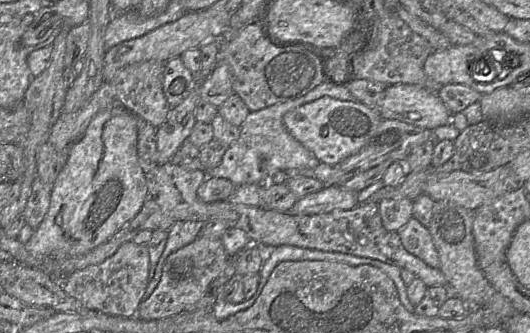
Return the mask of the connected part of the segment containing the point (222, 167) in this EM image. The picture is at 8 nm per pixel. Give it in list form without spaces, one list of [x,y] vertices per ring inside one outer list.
[[[323,82],[299,98],[249,112],[240,126],[239,138],[228,146],[217,167],[205,171],[206,177],[225,178],[236,187],[245,184],[259,185],[268,182],[270,176],[276,171],[285,172],[290,169],[315,168],[318,166],[320,161],[316,156],[288,132],[284,126],[283,117],[288,111],[323,96],[359,102],[346,87]]]

